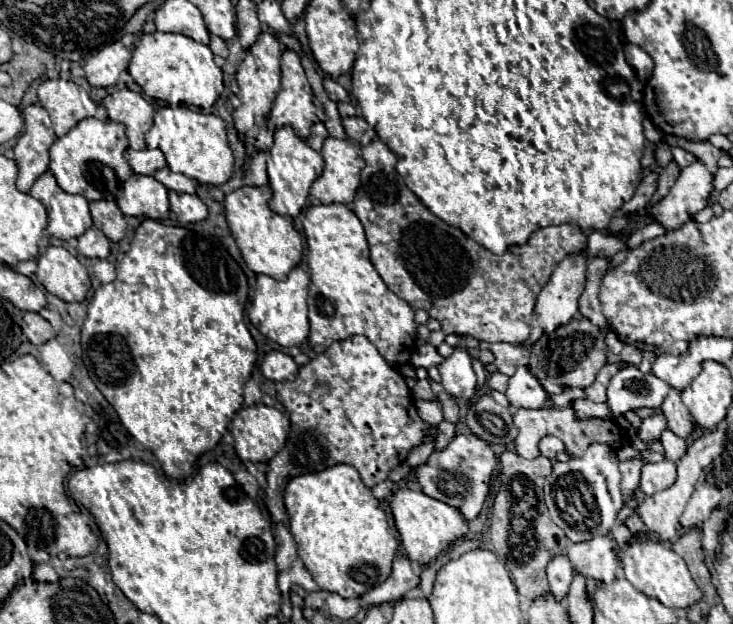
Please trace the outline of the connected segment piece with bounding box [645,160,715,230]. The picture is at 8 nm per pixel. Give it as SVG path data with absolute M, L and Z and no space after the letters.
M699 160L681 170L677 182L669 190L669 194L655 204L655 208L647 208L645 212L655 216L667 230L675 230L683 226L695 212L709 206L709 198L713 192L713 174Z

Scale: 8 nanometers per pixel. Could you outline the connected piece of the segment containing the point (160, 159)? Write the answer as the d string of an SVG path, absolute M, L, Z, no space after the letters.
M127 148L125 152L125 160L129 162L129 166L133 168L135 174L145 174L145 176L153 176L159 168L165 168L165 156L161 150L131 150Z

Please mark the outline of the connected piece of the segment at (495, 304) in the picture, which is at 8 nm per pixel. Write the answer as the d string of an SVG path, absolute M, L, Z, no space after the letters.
M379 138L363 148L363 158L367 166L361 172L361 186L351 204L351 210L357 214L365 228L371 248L371 262L389 290L403 298L413 310L423 308L431 318L439 320L441 330L432 332L428 343L438 347L447 334L459 334L473 336L483 342L525 344L531 334L531 314L539 292L549 282L549 276L565 256L587 246L587 234L577 224L539 228L535 232L535 238L531 238L523 246L509 246L505 254L497 256L465 236L459 228L447 226L441 218L437 218L423 206L423 202L405 186L403 178L397 174L397 156Z

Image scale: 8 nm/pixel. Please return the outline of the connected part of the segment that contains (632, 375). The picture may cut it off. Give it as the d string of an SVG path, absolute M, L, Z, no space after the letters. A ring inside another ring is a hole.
M627 366L617 372L607 388L607 404L615 418L627 410L637 410L643 406L659 408L671 386L659 380L655 374L643 374L635 366Z

